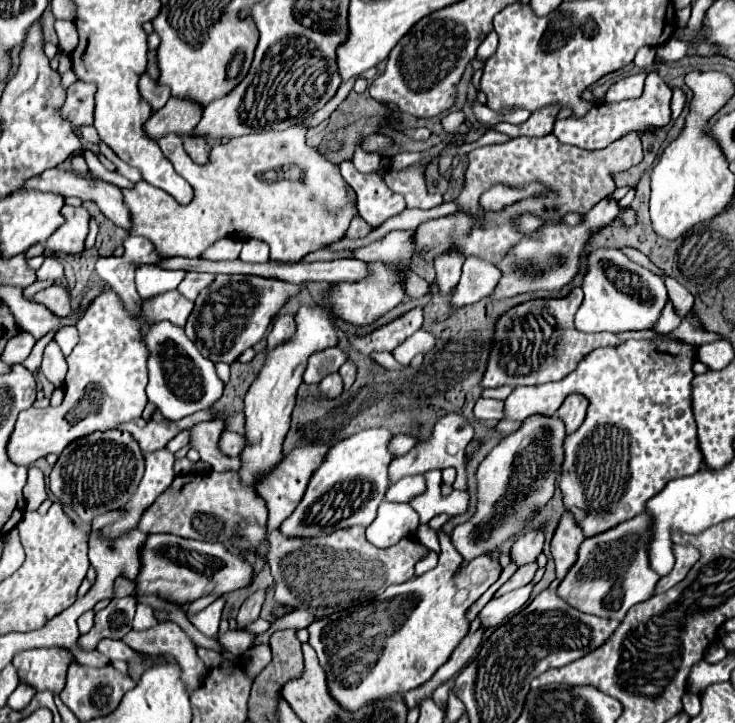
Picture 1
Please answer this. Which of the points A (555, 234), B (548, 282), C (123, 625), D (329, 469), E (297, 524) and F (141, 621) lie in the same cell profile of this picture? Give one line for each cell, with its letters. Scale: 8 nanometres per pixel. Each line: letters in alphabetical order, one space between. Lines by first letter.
A B
C
D E
F

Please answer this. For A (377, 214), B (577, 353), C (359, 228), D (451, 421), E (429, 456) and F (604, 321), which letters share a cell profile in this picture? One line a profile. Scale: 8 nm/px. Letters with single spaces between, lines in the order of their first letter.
A
B
C
D E
F

